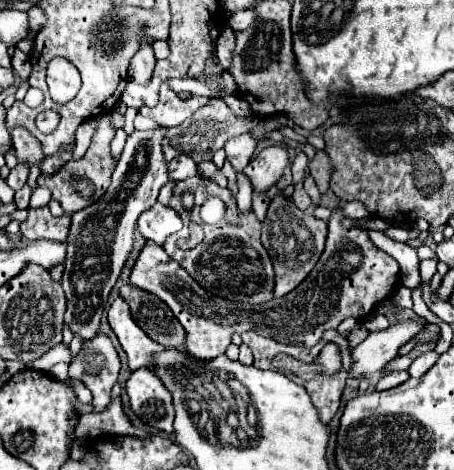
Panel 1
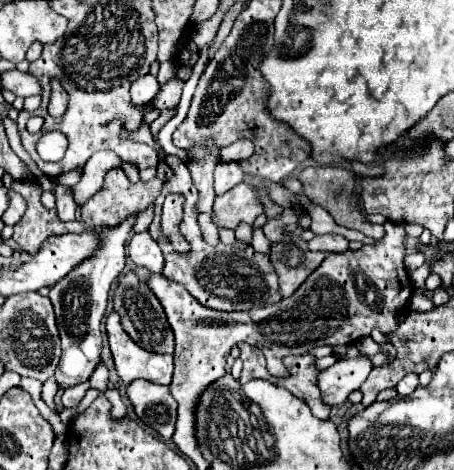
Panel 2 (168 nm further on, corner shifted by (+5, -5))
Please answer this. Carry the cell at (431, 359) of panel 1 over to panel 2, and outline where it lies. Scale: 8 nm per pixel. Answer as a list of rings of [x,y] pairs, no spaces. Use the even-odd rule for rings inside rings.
[[[407,374],[407,376],[397,384],[397,392],[399,392],[399,396],[401,396],[401,398],[411,396],[411,394],[415,392],[417,384],[419,384],[419,376],[417,376],[417,374]]]

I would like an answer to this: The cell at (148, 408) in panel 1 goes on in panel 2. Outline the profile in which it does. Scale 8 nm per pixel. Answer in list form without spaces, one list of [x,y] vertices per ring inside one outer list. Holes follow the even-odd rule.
[[[135,380],[127,386],[127,396],[135,406],[135,414],[149,428],[169,440],[175,432],[177,402],[169,392],[169,386],[159,386],[147,380]]]

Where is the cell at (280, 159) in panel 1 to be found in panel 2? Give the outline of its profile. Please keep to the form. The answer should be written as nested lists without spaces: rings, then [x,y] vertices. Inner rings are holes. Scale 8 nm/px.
[[[239,184],[223,196],[215,198],[213,204],[213,224],[217,228],[235,230],[241,222],[253,224],[255,218],[263,212],[261,202],[257,200],[257,188]]]

